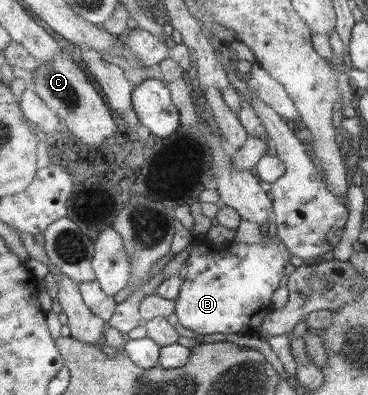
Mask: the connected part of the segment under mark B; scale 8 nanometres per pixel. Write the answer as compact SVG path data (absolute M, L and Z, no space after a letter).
M264 235L265 242L247 244L232 240L227 243L215 243L209 238L195 238L186 260L187 274L180 297L176 300L176 315L180 324L195 334L213 335L213 333L244 333L259 336L261 325L273 308L273 293L279 289L281 279L285 277L285 267L289 265L291 252L279 235Z

